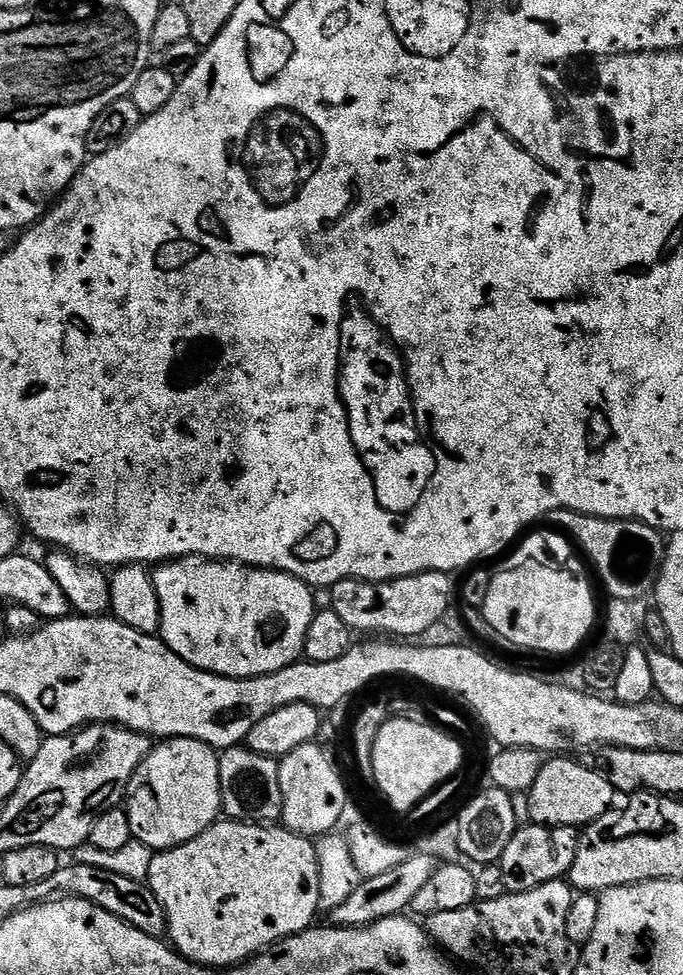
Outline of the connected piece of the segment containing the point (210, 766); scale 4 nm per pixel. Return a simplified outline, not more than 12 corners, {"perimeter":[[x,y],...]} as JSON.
{"perimeter":[[157,743],[128,783],[132,839],[177,848],[221,819],[217,749]]}

